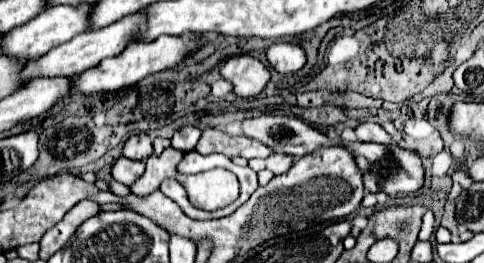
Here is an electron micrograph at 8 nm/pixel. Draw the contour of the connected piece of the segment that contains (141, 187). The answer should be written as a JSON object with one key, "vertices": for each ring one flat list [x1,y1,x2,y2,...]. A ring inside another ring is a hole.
{"vertices":[[165,148,159,156,151,156,151,158,147,158,147,166,145,166,145,172,143,172,143,176,141,178,137,178,131,186,129,186,129,190,133,192,133,194,137,194,137,196,147,196,147,194,151,194,153,190,159,190,159,184,165,180,165,178,171,178,171,176,175,176,175,174,179,174,177,172,177,164,181,162,181,158,183,158,183,152,179,152,179,150,175,150,175,148]]}

